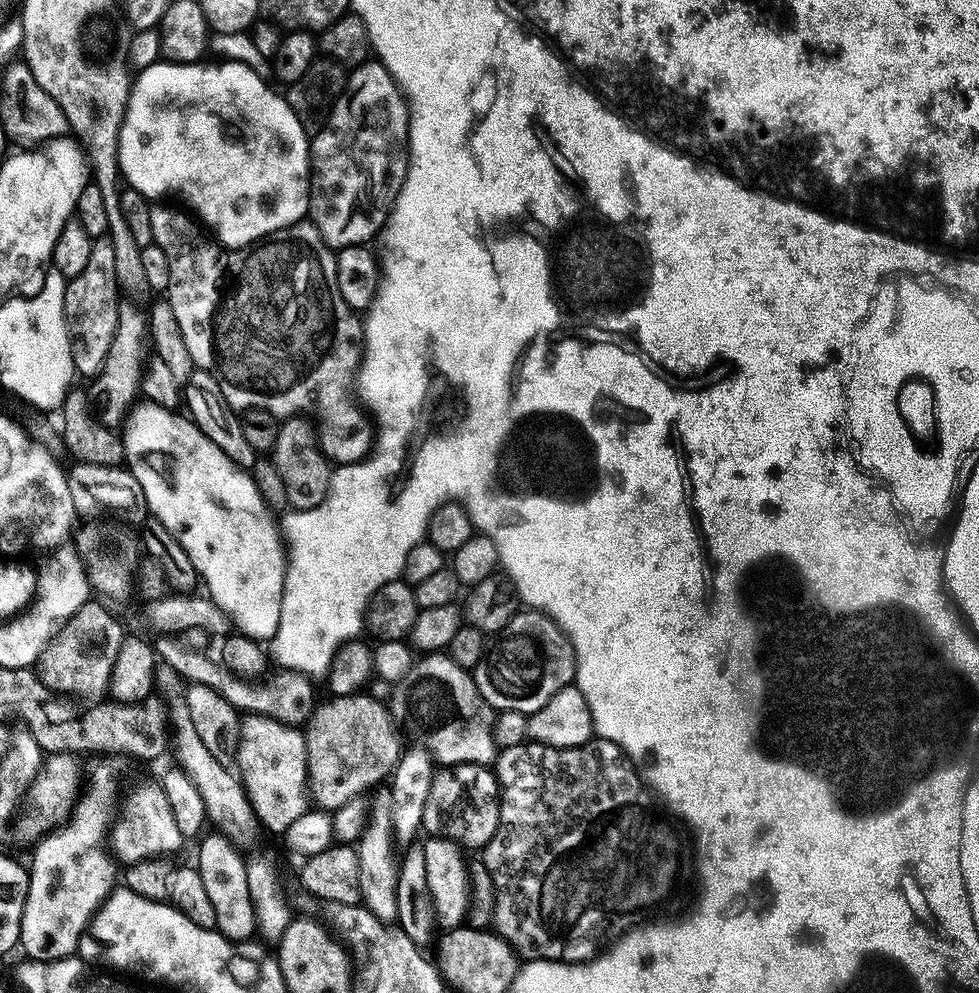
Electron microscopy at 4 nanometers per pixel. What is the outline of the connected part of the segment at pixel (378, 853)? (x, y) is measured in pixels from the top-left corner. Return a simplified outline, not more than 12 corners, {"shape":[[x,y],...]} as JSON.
{"shape":[[391,798],[370,804],[355,845],[363,907],[398,914],[398,841]]}

